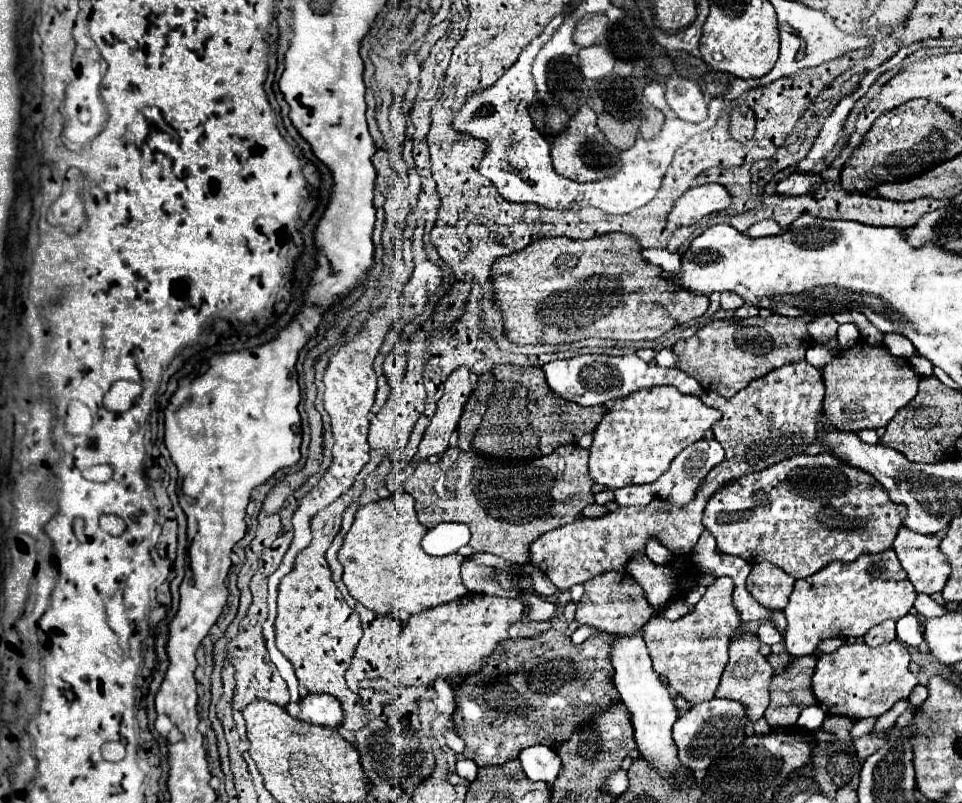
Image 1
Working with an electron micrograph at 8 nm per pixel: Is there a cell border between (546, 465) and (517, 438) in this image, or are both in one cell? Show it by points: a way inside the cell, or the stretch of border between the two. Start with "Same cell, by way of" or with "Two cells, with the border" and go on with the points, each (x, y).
Two cells, with the border (458, 447), (462, 451), (474, 452), (488, 457), (527, 459), (548, 456), (549, 454), (552, 454), (558, 447), (567, 444), (577, 443)

